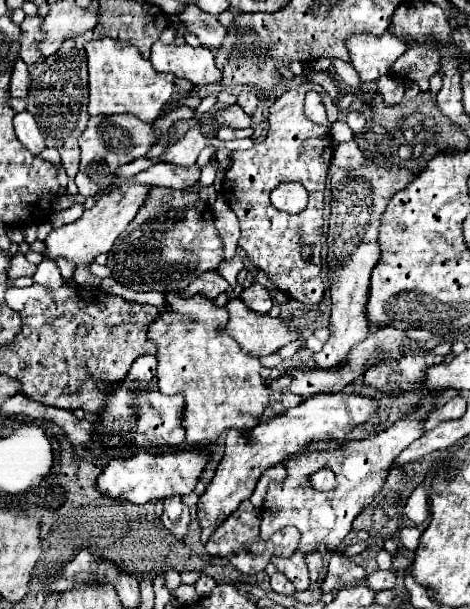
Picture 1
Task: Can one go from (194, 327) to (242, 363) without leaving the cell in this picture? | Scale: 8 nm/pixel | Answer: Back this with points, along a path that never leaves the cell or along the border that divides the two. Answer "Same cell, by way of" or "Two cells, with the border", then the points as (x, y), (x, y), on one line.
Same cell, by way of (203, 363)

